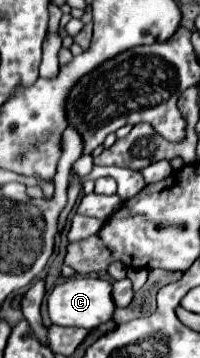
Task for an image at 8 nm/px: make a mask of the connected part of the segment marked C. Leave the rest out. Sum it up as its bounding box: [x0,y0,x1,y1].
[47,277,115,329]

